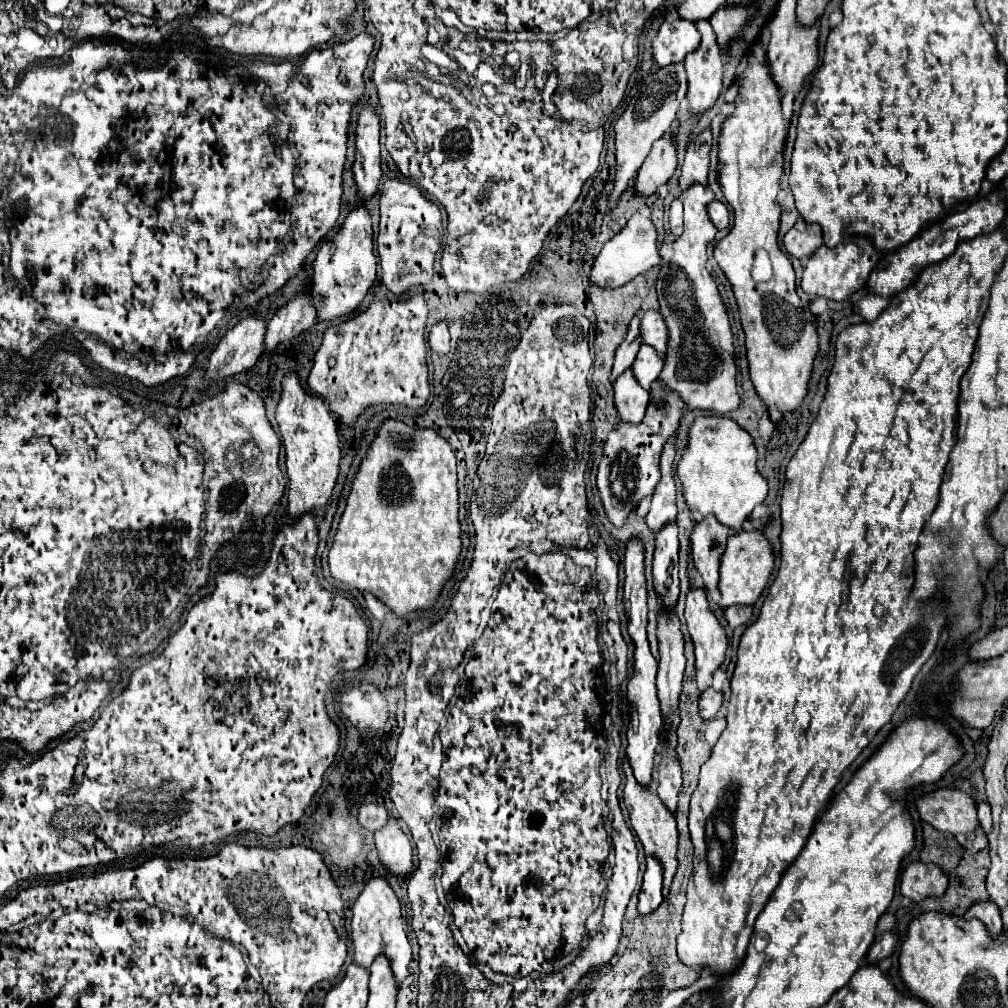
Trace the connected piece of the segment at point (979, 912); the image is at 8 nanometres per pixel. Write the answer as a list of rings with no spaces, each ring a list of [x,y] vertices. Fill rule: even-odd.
[[[992,901],[976,903],[972,909],[968,909],[968,911],[964,913],[964,919],[978,919],[978,921],[982,921],[982,923],[986,925],[990,937],[996,937],[996,935],[1000,935],[1000,931],[1002,931],[1000,909],[998,909]]]

